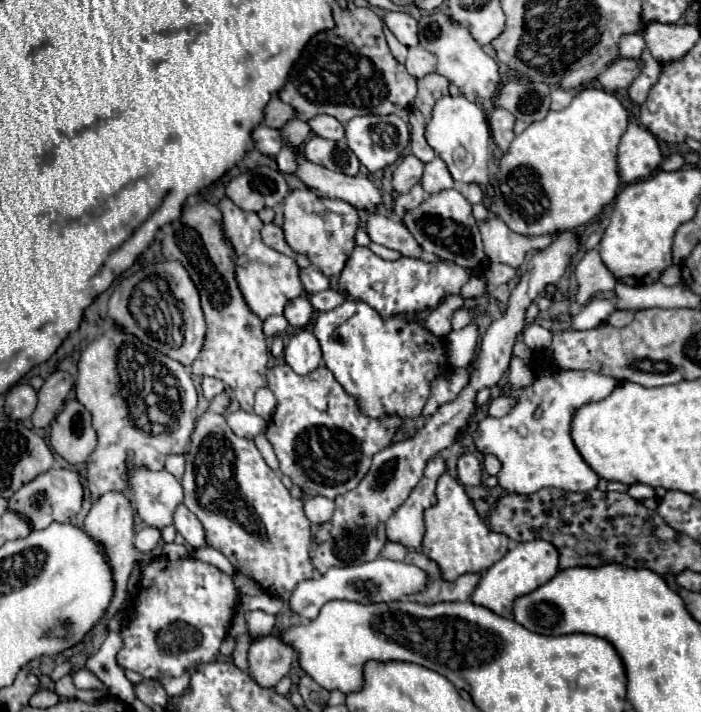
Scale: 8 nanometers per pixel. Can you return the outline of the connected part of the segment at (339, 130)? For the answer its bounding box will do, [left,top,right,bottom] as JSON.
[308,116,344,142]

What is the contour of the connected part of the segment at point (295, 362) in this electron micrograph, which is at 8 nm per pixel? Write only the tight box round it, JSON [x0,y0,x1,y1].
[284,330,322,374]

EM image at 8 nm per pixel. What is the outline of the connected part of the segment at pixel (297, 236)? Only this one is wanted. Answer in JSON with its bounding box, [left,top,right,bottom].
[284,188,360,278]

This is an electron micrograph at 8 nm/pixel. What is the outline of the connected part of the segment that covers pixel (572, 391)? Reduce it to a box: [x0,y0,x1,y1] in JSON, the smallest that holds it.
[474,356,620,494]

